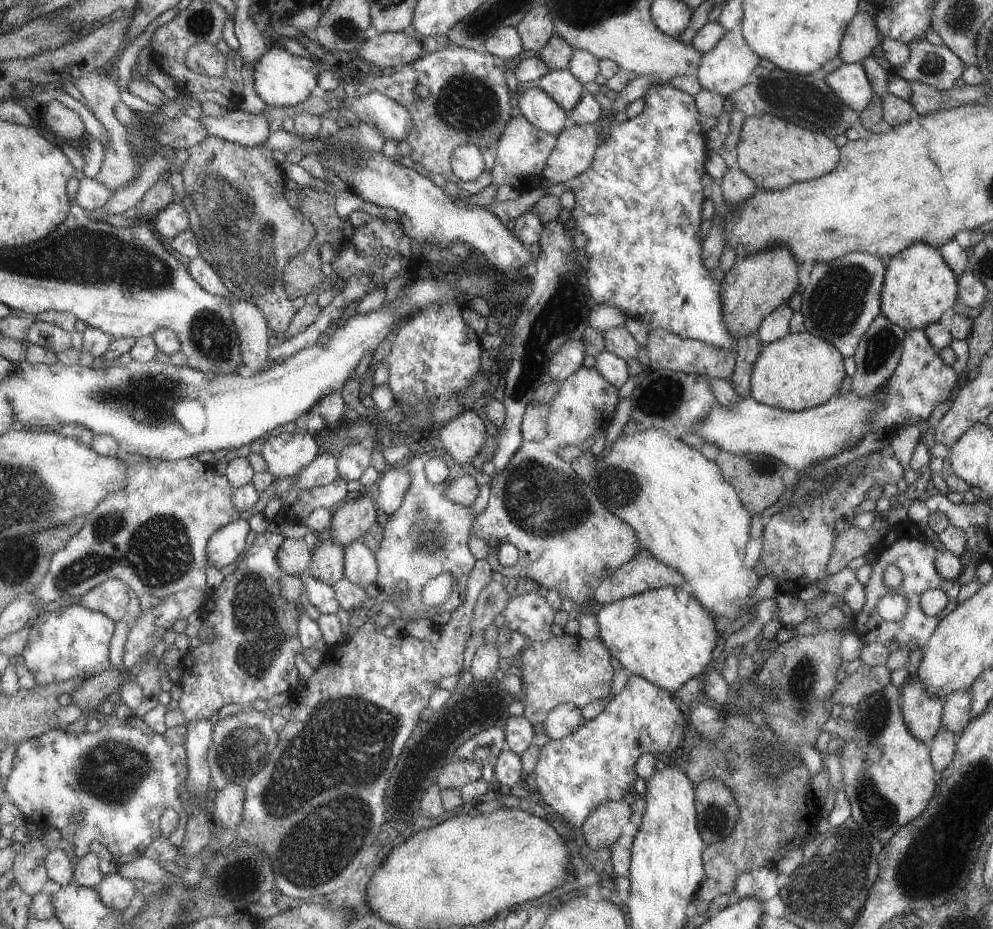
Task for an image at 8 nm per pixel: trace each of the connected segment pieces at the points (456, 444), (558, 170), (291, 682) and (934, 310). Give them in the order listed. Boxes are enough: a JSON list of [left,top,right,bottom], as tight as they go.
[[434,407,486,466],[542,124,601,183],[179,532,304,726],[881,239,967,331]]

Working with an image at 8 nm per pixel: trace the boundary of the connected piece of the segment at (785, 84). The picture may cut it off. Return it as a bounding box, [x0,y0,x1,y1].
[734,75,859,139]

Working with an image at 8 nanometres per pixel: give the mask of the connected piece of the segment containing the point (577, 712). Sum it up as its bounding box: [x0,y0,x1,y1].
[543,703,585,739]

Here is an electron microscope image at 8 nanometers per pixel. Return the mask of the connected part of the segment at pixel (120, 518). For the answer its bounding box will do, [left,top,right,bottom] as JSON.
[34,457,242,604]

